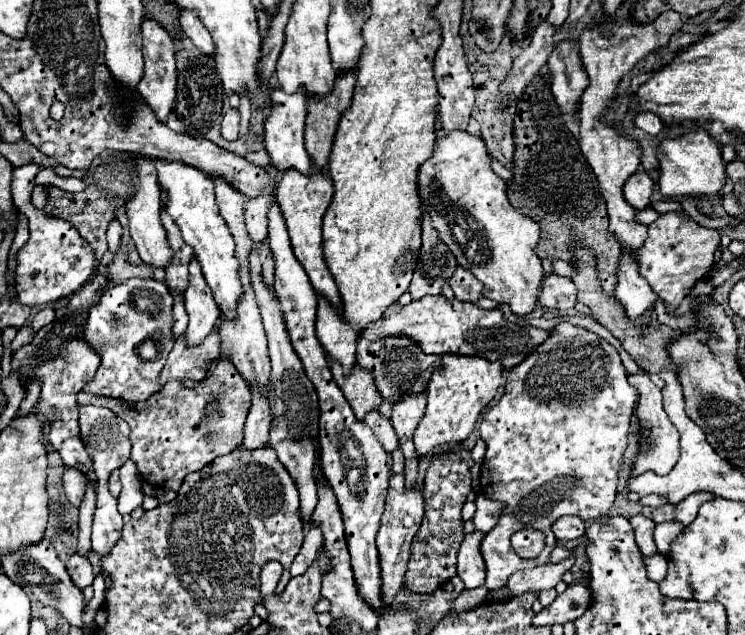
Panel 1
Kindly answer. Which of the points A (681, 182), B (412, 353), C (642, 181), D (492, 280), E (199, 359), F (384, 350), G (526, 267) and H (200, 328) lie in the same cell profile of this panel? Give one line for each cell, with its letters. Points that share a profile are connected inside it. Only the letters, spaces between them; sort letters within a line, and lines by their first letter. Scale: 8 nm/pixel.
A
B F
C
D G
E
H

